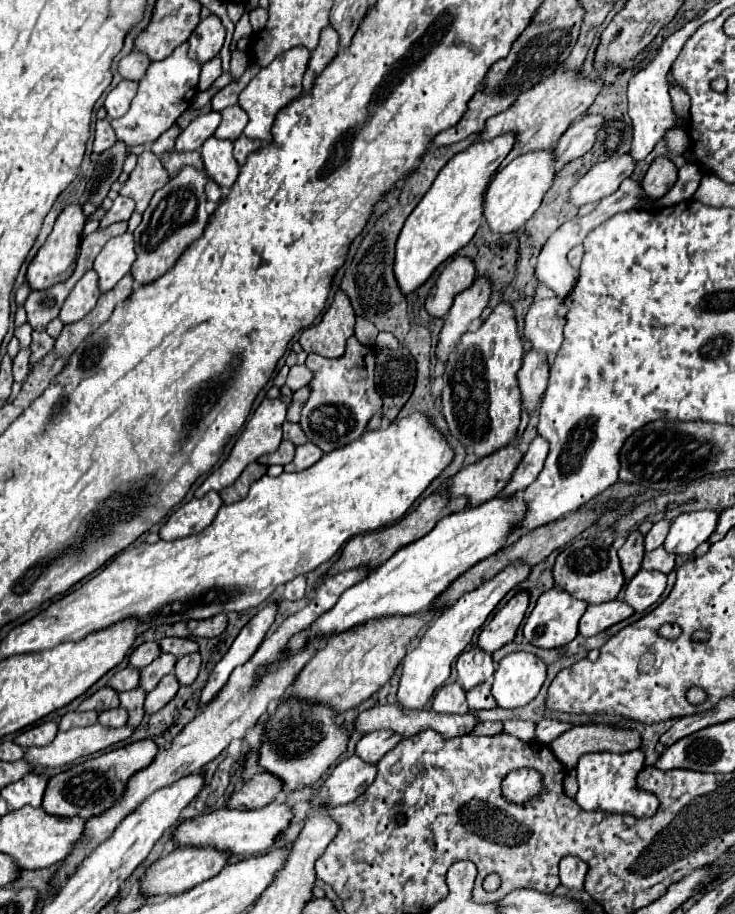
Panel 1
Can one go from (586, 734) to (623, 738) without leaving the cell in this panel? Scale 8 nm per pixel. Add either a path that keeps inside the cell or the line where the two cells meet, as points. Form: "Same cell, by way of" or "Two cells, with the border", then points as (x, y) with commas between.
Same cell, by way of (604, 735)

